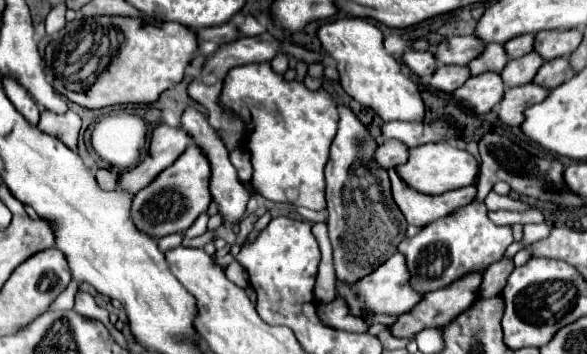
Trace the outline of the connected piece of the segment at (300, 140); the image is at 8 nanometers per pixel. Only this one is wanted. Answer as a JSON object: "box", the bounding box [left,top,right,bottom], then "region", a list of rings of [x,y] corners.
{"box":[218,62,340,210],"region":[[[256,62],[256,64],[232,68],[226,74],[218,104],[224,112],[236,114],[246,126],[244,140],[246,140],[246,148],[250,152],[250,162],[254,168],[252,186],[256,194],[272,202],[290,203],[310,210],[326,208],[324,168],[328,162],[330,144],[338,130],[338,106],[340,106],[334,96],[330,96],[324,88],[308,90],[304,82],[284,80],[282,74],[272,70],[270,62]]]}

